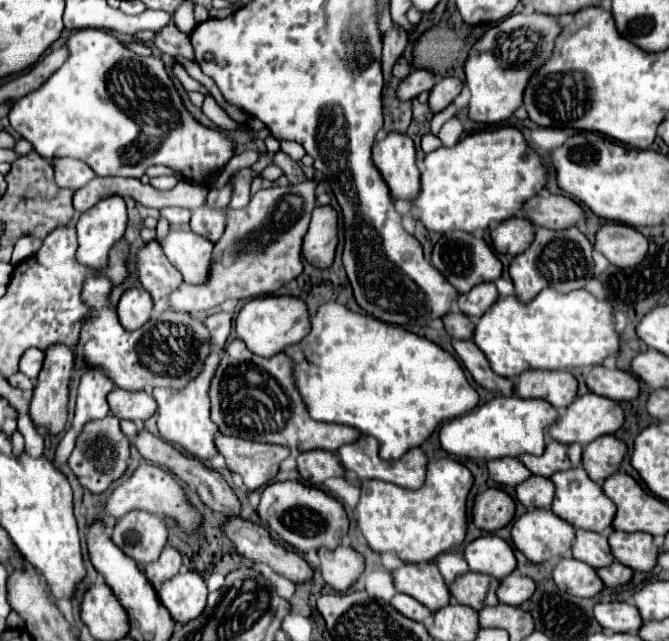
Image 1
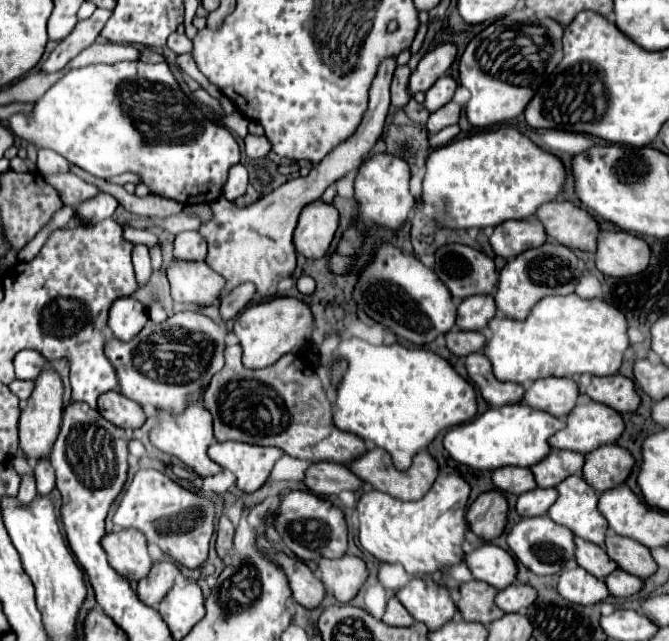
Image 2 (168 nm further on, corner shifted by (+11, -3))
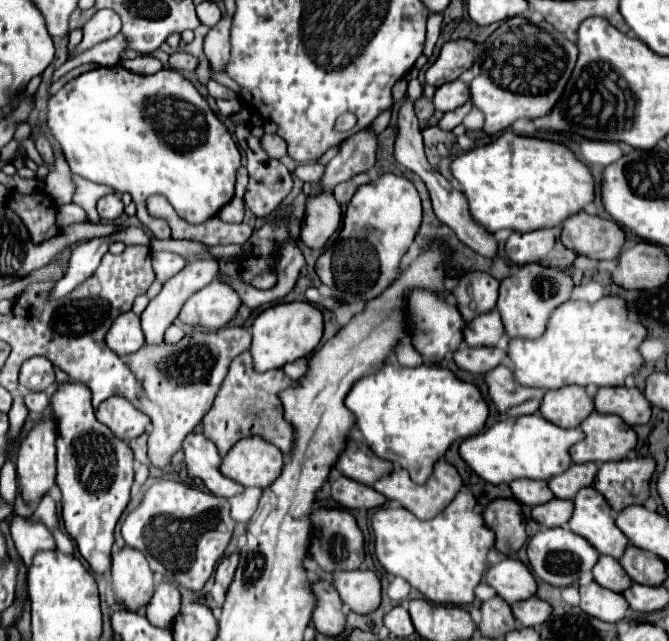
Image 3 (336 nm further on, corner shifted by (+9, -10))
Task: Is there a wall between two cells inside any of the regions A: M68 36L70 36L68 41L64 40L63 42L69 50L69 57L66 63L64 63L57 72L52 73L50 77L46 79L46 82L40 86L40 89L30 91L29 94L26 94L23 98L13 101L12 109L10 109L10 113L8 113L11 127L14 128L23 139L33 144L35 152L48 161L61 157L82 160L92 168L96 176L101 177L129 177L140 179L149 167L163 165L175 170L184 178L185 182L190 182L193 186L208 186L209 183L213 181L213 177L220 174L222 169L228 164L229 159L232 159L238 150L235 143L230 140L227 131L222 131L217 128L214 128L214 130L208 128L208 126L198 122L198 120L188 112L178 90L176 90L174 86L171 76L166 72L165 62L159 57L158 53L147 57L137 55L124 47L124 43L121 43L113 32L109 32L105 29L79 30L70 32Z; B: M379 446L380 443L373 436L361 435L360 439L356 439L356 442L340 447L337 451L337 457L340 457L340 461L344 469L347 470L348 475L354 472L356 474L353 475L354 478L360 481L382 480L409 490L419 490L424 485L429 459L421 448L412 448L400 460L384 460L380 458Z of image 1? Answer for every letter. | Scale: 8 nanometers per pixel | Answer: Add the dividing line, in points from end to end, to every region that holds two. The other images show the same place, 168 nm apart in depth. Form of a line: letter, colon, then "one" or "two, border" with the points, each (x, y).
A: one
B: one

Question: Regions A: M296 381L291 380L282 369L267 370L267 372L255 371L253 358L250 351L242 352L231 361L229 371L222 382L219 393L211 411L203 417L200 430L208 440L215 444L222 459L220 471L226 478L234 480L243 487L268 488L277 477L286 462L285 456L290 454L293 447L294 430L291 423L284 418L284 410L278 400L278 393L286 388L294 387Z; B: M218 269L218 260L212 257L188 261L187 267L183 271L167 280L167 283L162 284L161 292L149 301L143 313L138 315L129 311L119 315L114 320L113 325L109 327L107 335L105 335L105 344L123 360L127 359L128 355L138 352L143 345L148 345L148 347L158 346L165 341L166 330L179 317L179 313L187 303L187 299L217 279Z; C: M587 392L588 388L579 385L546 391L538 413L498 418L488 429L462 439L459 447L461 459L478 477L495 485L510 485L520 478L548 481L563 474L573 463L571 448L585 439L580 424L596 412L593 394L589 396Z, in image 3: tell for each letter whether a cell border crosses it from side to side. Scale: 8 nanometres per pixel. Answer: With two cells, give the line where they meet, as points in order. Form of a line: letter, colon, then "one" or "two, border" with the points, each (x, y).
A: two, border (285, 455), (272, 443), (258, 434), (254, 434), (239, 439), (222, 459)
B: two, border (140, 315), (140, 328), (146, 344)
C: two, border (538, 412), (542, 417), (561, 427), (579, 427)

